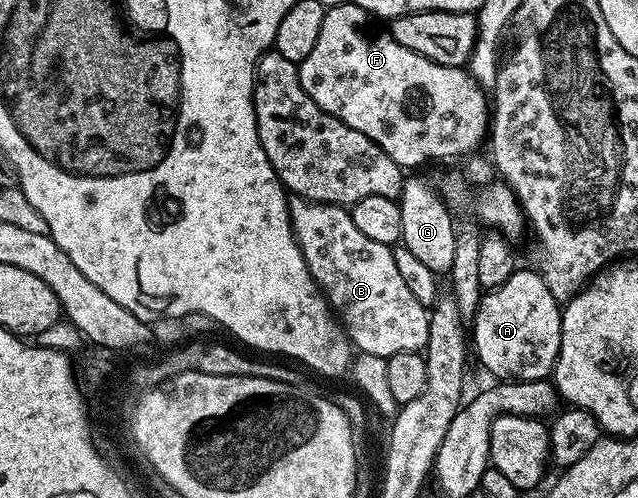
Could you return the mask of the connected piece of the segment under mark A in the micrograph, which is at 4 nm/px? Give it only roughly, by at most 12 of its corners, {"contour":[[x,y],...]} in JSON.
{"contour":[[538,269],[484,293],[469,326],[494,377],[542,382],[561,304]]}

